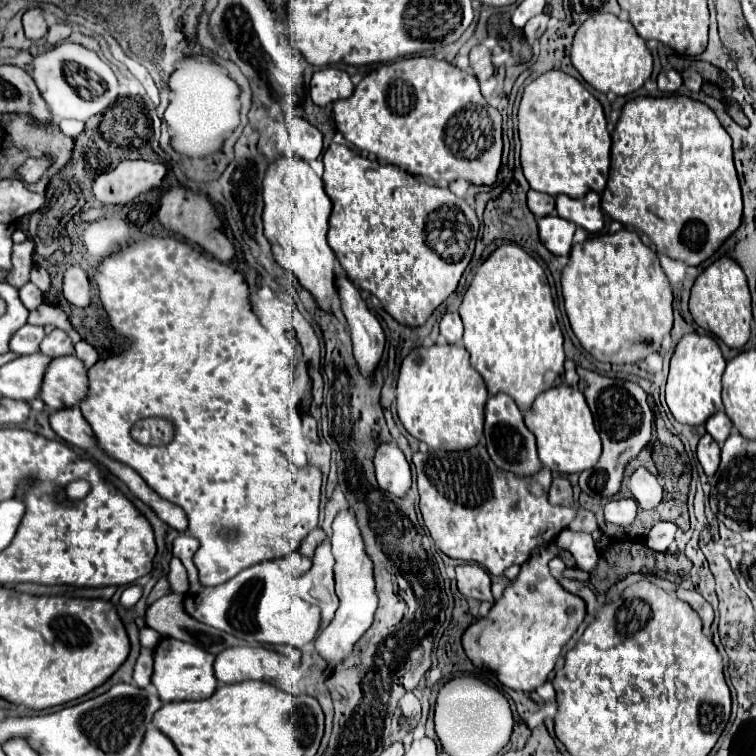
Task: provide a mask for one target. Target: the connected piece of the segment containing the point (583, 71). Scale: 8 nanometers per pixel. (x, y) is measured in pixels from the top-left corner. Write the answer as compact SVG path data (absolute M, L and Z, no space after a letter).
M595 14L579 26L573 40L571 62L589 86L603 94L611 90L617 96L639 90L653 72L653 58L645 40L629 20L619 20L615 14Z

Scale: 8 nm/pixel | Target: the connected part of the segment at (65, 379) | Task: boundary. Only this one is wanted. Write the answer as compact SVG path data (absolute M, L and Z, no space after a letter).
M77 356L55 358L45 374L41 398L51 412L77 406L89 394L87 368Z

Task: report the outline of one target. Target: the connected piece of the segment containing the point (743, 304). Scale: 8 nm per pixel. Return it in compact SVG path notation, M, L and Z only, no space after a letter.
M723 256L715 260L703 274L699 274L699 278L695 280L691 288L689 310L691 310L693 320L701 328L721 338L729 348L743 348L751 336L753 312L751 312L751 294L747 286L747 278L743 270L739 268L739 264Z

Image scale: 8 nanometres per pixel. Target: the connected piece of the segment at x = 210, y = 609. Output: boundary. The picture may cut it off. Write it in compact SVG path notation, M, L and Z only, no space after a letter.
M181 534L173 542L173 556L177 556L189 574L189 592L185 594L185 612L213 628L233 634L247 642L263 644L289 644L293 648L303 648L317 636L319 630L319 608L303 602L297 592L297 580L311 568L311 560L293 552L279 560L265 560L251 568L239 572L233 580L223 582L213 588L203 588L197 580L197 568L193 564L193 554L199 548L199 540L189 534Z

